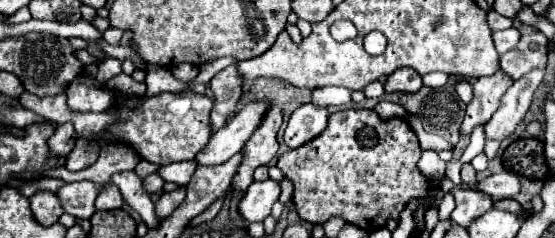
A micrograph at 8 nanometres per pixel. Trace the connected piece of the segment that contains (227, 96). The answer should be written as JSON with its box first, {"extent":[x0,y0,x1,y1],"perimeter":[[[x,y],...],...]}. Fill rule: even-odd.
{"extent":[209,66,243,132],"perimeter":[[[229,66],[213,76],[209,82],[209,88],[215,96],[213,112],[211,112],[211,124],[213,132],[217,128],[223,128],[229,116],[235,112],[235,106],[241,98],[241,86],[243,86],[243,76],[237,70],[237,66]]]}

